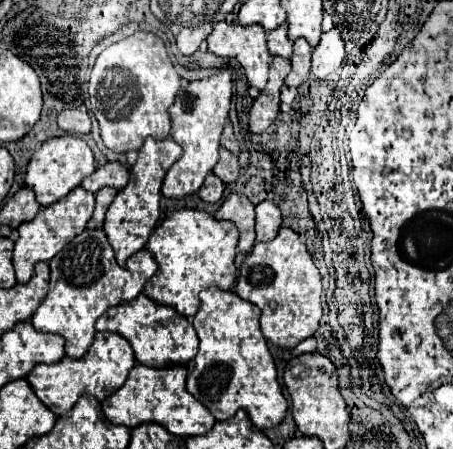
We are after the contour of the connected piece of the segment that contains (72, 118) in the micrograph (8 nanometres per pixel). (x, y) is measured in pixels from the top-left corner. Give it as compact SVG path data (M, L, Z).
M69 109L59 113L59 127L71 135L87 135L91 131L91 119L81 109Z

